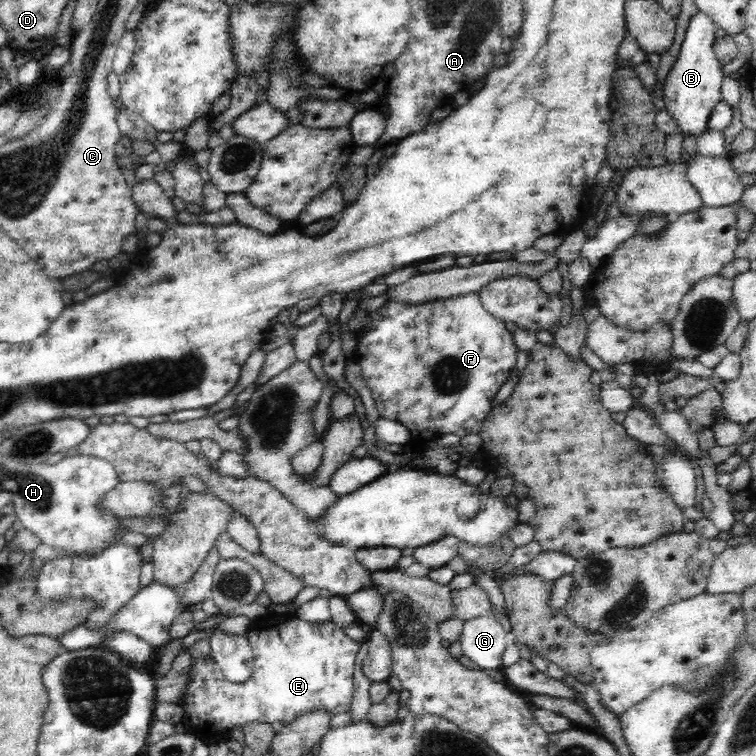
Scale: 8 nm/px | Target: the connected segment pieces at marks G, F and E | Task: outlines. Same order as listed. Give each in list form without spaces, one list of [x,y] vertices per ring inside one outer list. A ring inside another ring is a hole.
[[[492,614],[464,621],[459,641],[464,656],[474,662],[476,668],[491,672],[502,671],[502,656],[510,641],[510,636]]]
[[[478,293],[466,294],[465,296],[454,296],[451,298],[440,298],[423,304],[404,305],[396,302],[386,302],[380,308],[372,311],[367,316],[367,322],[358,330],[358,342],[355,344],[355,351],[351,359],[361,366],[361,376],[370,388],[372,397],[375,401],[379,416],[388,420],[395,420],[406,426],[418,439],[426,438],[426,443],[438,439],[444,434],[454,434],[458,437],[468,434],[479,434],[482,423],[492,410],[491,402],[505,382],[508,382],[510,373],[516,367],[517,348],[513,334],[506,329],[505,322],[495,315],[492,315],[482,305]]]
[[[295,615],[281,616],[270,619],[264,616],[261,621],[254,622],[246,633],[255,657],[254,675],[246,684],[228,682],[221,672],[220,666],[208,660],[192,660],[190,678],[187,680],[188,692],[184,692],[177,700],[177,704],[186,710],[183,722],[186,732],[201,738],[205,742],[210,740],[225,741],[234,728],[244,726],[248,722],[280,722],[283,726],[292,719],[298,718],[303,712],[310,712],[314,708],[329,708],[333,716],[338,716],[351,710],[354,698],[355,659],[359,651],[359,643],[346,636],[342,626],[331,620],[328,622],[311,623]]]

